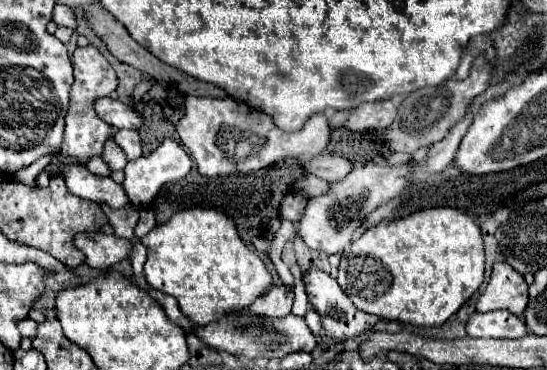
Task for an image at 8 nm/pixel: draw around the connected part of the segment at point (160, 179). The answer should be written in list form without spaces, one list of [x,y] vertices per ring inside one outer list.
[[[164,139],[162,145],[150,157],[140,157],[136,161],[126,163],[126,169],[124,169],[126,179],[124,179],[122,185],[124,185],[124,189],[130,195],[130,201],[134,205],[138,205],[138,207],[150,205],[156,199],[162,185],[176,181],[176,179],[182,179],[190,171],[190,167],[192,167],[192,159],[186,155],[186,151],[176,141]]]

